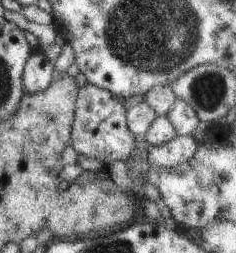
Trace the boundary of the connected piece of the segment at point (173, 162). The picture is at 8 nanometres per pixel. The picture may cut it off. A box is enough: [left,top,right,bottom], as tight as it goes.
[148,136,199,168]

